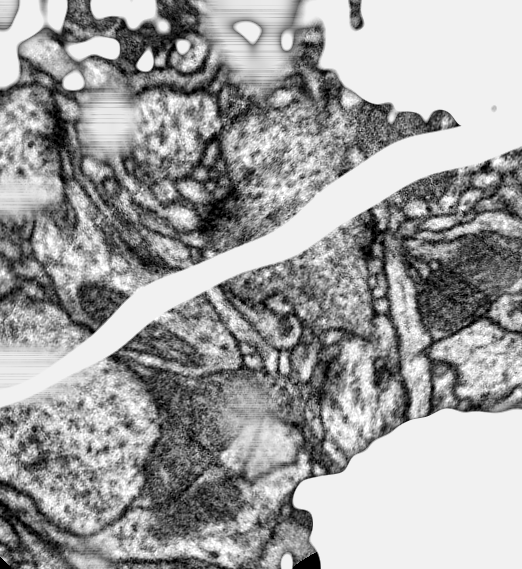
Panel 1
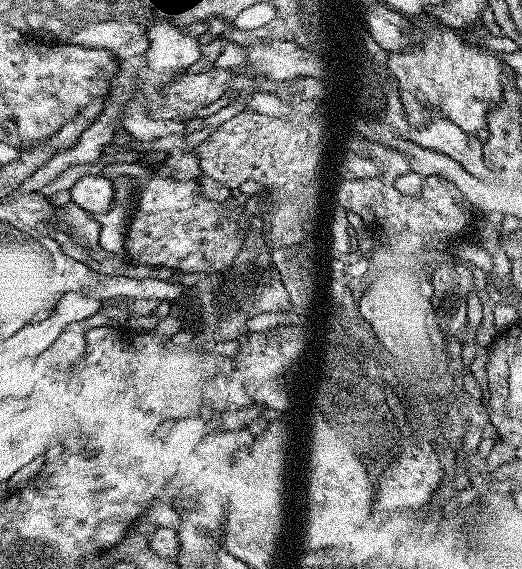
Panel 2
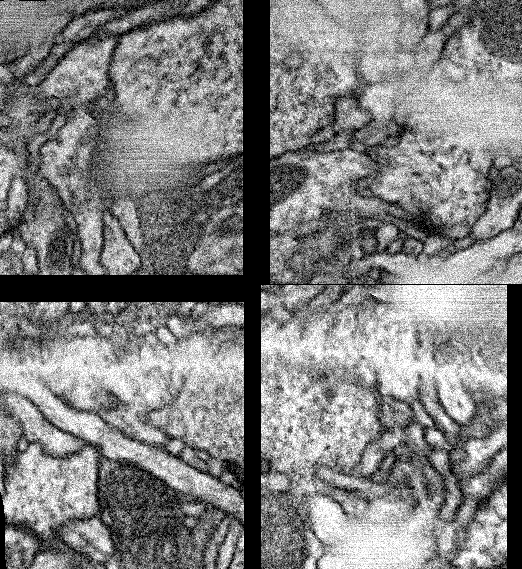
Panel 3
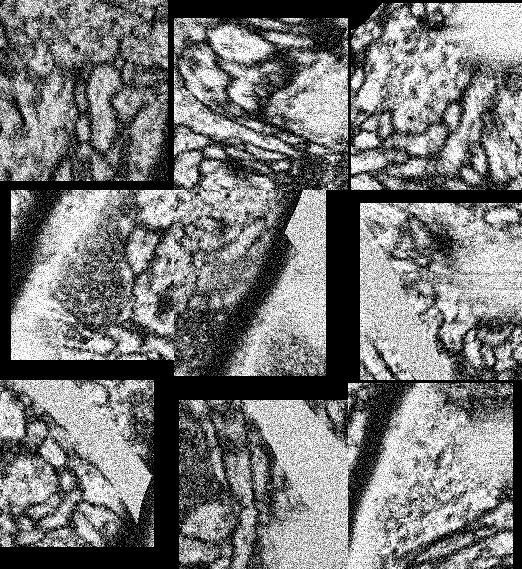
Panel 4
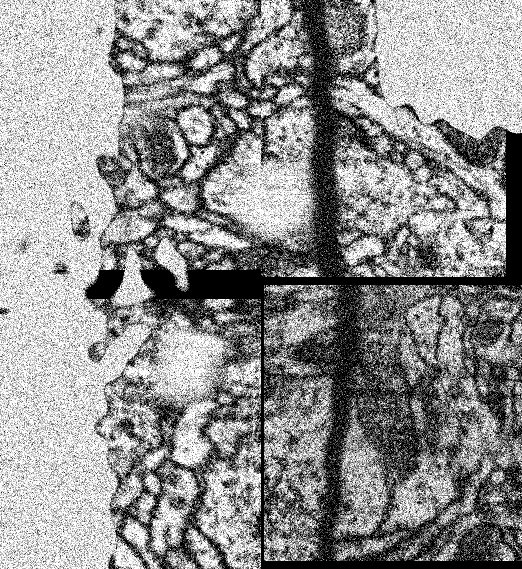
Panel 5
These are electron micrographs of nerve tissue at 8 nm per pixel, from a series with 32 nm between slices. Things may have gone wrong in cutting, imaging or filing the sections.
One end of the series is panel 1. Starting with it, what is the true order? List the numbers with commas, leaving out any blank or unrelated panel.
1, 3, 5, 2, 4

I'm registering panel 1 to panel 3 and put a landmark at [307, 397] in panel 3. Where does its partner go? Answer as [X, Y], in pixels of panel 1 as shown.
[262, 189]

